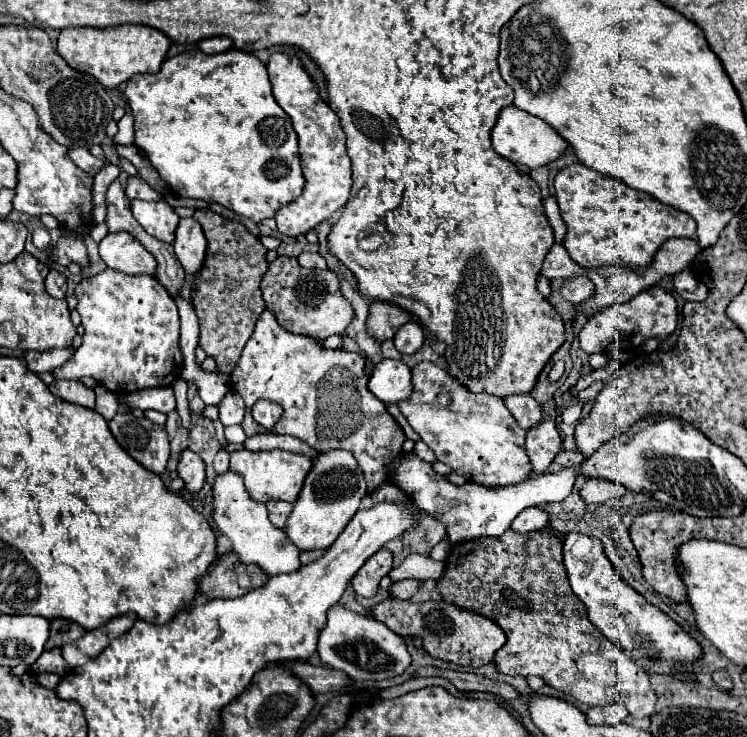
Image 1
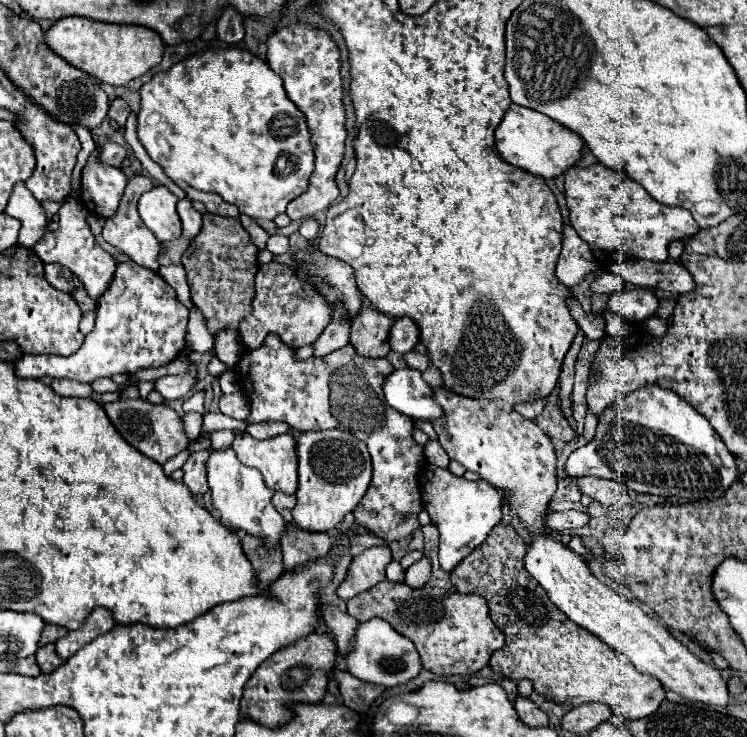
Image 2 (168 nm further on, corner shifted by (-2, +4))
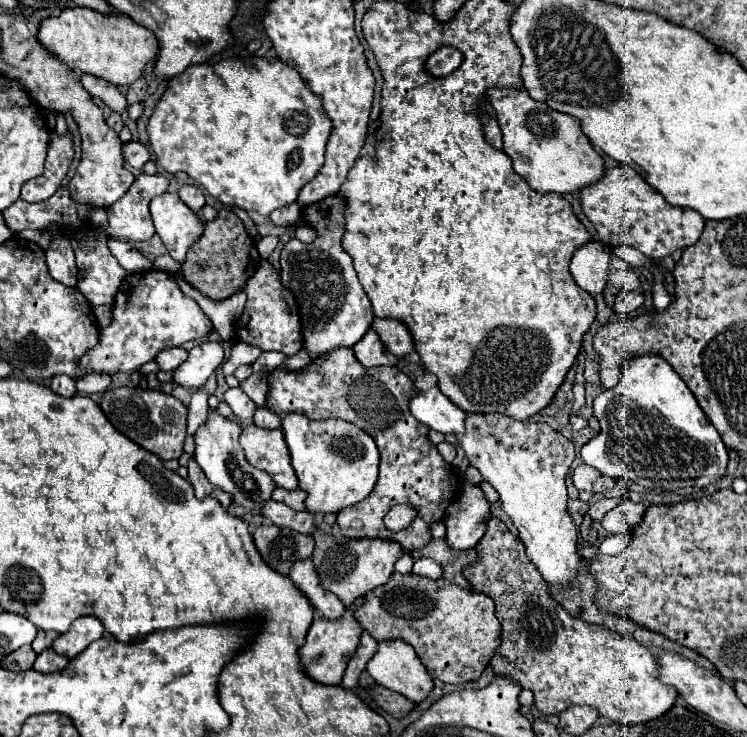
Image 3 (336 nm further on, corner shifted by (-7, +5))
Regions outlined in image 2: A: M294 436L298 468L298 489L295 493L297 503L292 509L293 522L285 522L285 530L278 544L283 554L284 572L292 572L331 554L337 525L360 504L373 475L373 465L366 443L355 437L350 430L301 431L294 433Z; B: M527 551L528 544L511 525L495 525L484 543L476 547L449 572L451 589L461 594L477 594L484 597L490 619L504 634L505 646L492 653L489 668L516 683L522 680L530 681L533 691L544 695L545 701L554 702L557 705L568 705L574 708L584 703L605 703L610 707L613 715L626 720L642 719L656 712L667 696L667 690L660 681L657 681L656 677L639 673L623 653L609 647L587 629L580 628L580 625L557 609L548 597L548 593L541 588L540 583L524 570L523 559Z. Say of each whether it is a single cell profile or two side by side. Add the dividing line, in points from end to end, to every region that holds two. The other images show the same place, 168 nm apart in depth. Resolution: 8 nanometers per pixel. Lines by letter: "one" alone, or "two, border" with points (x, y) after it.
A: two, border (293, 522), (301, 528), (328, 532), (332, 535)
B: one

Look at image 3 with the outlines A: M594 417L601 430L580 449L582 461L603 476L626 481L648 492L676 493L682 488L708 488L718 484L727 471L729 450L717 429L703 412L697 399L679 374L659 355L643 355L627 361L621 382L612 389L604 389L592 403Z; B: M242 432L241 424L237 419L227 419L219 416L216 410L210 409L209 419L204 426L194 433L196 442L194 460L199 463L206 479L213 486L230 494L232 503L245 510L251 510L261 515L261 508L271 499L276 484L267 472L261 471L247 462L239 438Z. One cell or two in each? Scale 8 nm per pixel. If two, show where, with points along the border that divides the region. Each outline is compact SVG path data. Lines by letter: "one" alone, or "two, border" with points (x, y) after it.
A: one
B: one

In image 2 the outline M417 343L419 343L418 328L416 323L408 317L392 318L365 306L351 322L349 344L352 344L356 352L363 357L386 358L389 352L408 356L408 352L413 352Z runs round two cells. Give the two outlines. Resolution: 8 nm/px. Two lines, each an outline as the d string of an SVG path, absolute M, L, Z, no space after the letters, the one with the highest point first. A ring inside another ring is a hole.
M368 306L351 322L349 344L356 352L367 358L386 358L391 352L388 341L389 329L395 318L379 313Z
M408 317L395 318L389 329L388 341L391 352L406 354L413 352L419 343L419 332L416 323Z

